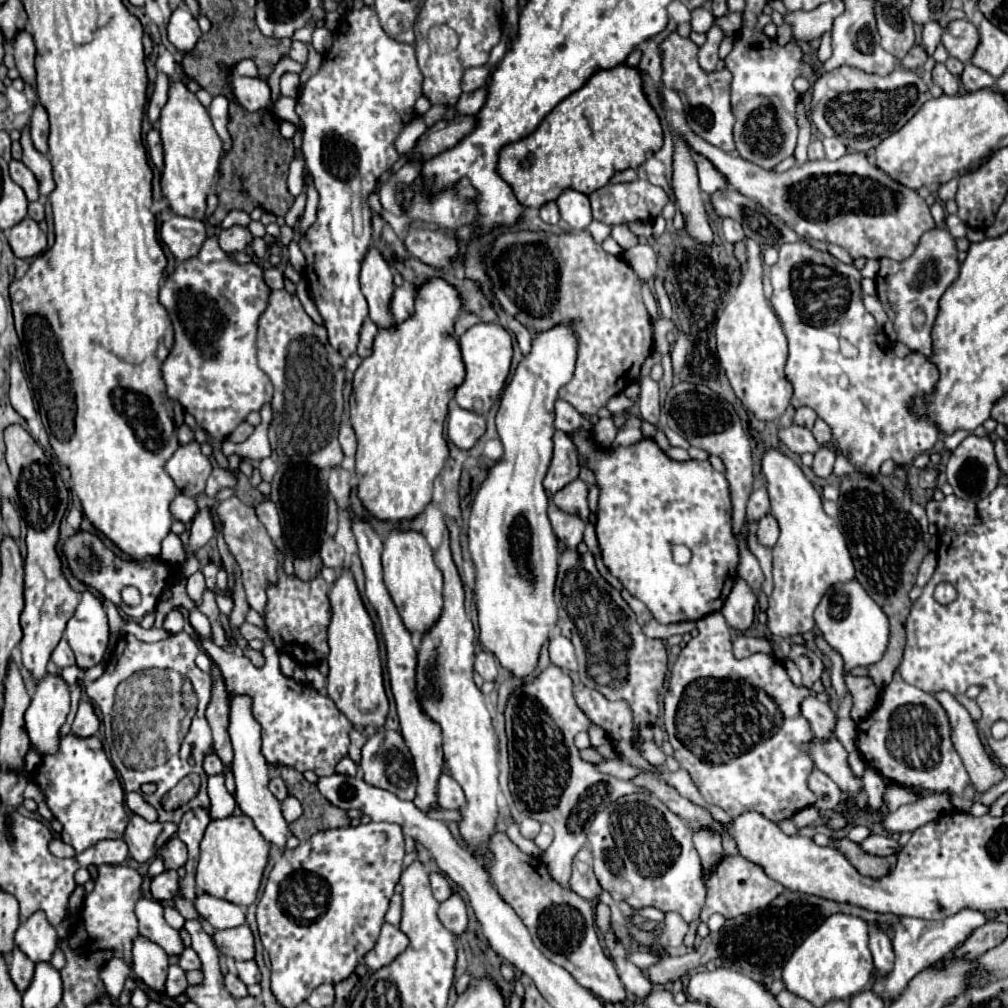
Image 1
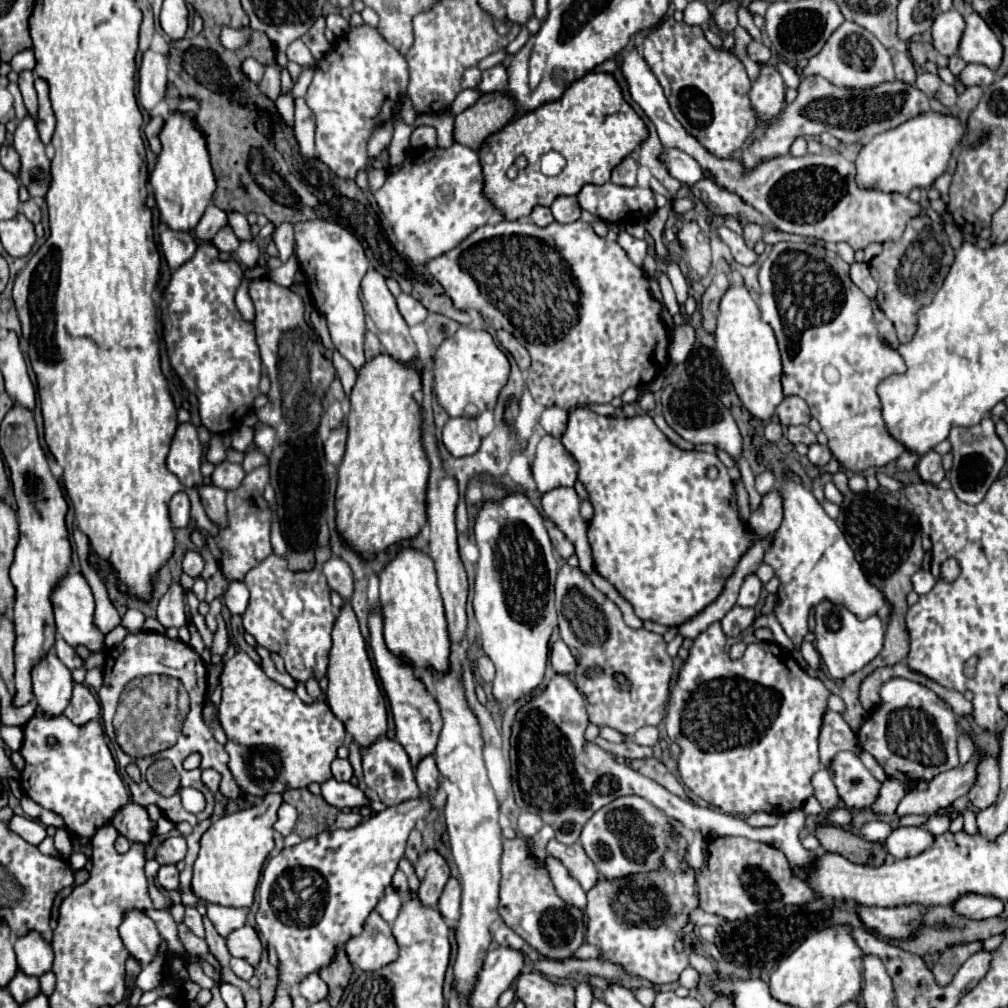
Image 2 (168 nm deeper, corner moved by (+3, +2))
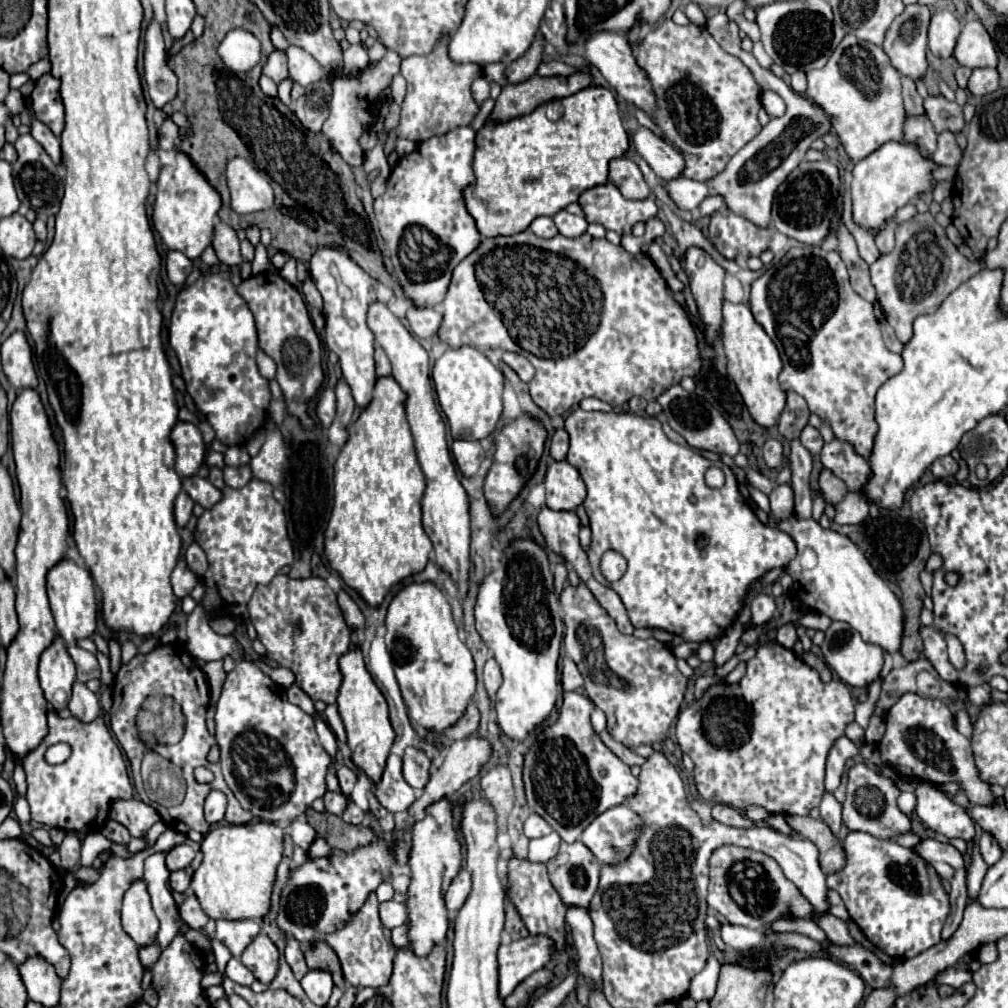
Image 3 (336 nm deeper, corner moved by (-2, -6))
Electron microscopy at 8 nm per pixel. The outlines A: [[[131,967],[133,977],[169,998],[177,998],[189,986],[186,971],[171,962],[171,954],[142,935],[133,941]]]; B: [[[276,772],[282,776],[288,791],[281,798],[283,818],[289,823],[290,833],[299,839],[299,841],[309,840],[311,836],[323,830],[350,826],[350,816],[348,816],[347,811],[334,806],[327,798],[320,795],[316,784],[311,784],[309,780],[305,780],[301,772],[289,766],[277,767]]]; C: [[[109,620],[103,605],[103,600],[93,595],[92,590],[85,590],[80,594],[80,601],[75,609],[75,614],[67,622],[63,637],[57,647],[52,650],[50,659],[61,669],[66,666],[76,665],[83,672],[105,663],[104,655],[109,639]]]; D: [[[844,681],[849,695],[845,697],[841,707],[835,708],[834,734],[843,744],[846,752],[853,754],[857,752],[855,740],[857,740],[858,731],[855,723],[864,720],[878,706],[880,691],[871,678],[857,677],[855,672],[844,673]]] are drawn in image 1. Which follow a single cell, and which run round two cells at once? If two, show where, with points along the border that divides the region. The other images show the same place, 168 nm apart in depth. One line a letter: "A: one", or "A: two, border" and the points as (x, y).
A: two, border (170, 961), (164, 983), (165, 993)
B: two, border (287, 794), (292, 795), (301, 805), (300, 816), (289, 823)
C: two, border (65, 634), (71, 649), (76, 664)
D: two, border (850, 694), (851, 705), (849, 715), (855, 722)

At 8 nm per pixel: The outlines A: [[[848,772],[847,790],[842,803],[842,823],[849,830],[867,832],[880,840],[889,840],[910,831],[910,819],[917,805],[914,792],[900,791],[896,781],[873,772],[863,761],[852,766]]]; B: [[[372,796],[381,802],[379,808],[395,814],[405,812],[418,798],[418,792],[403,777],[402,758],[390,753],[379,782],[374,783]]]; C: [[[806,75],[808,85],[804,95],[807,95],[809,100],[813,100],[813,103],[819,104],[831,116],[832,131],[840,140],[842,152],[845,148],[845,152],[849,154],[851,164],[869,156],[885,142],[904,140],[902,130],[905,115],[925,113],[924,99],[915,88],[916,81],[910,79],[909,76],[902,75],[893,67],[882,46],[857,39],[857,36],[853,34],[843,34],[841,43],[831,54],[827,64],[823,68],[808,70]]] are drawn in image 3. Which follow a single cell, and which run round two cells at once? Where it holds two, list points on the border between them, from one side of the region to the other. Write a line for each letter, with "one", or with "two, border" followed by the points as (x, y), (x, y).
A: two, border (900, 791), (896, 798), (896, 805), (910, 816)
B: one
C: two, border (902, 75), (899, 79), (901, 83), (901, 97), (906, 114)

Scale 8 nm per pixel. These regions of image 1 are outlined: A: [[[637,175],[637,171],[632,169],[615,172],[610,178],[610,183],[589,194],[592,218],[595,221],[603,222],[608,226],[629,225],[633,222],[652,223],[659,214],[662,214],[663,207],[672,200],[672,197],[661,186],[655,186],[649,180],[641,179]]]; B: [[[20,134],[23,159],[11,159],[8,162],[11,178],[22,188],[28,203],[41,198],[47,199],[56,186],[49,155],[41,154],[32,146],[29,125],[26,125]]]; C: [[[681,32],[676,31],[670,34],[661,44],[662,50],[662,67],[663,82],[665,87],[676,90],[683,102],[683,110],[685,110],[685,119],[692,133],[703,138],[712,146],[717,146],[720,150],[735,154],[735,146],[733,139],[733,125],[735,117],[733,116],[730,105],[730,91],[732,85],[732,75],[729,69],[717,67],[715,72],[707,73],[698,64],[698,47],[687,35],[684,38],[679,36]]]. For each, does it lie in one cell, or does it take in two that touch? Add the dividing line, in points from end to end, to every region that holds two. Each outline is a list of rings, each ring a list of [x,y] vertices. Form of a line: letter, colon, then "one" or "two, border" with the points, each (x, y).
A: two, border (638, 177), (631, 181), (609, 183)
B: two, border (22, 161), (34, 175), (41, 197)
C: one

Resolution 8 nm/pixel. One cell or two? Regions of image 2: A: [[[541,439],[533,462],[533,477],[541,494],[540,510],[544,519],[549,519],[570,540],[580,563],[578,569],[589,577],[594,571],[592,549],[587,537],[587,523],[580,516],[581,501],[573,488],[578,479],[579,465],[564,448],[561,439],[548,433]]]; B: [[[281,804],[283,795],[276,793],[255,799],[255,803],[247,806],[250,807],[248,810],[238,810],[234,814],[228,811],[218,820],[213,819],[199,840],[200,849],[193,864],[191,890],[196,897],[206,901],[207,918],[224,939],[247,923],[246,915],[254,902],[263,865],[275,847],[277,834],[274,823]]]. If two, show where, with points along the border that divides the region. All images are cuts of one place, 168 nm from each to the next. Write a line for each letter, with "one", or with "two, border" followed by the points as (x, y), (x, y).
A: two, border (572, 487), (554, 487), (541, 495)
B: two, border (207, 903), (244, 907), (247, 910)

